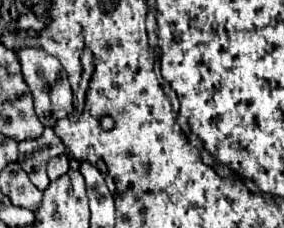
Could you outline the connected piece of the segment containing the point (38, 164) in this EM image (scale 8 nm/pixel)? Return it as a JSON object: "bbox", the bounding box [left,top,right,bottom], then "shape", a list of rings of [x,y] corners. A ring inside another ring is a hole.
{"bbox":[19,127,65,191],"shape":[[[45,127],[39,139],[19,143],[19,165],[21,169],[25,169],[33,185],[37,185],[37,189],[41,191],[45,191],[51,183],[45,171],[47,161],[60,154],[65,154],[65,145],[51,127]]]}

